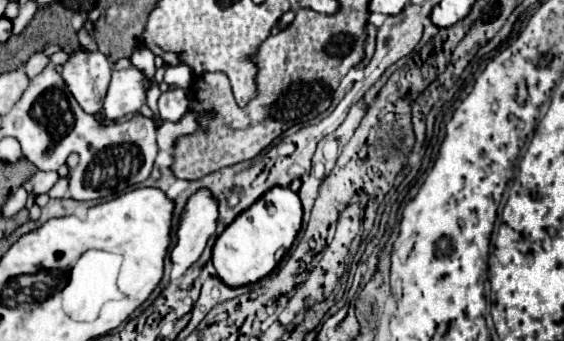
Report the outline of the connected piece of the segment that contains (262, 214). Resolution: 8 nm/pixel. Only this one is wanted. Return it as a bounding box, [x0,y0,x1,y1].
[211,187,303,287]

